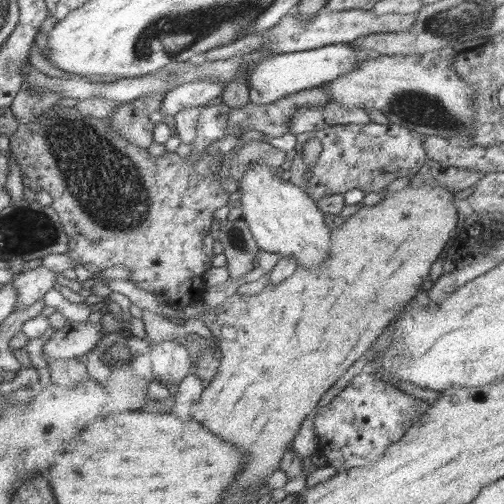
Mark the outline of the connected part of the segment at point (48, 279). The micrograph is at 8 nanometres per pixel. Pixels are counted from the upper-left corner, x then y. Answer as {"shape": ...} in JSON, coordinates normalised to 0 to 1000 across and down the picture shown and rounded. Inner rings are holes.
{"shape":[[[83,526],[32,546],[20,560],[36,587],[32,611],[52,613],[52,609],[67,605],[71,597],[79,597],[87,583],[105,571],[111,546],[111,540],[87,532]]]}

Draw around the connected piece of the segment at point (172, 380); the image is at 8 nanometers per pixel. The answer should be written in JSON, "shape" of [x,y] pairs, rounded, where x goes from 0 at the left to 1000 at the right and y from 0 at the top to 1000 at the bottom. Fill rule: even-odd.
{"shape":[[[363,671],[306,681],[298,688],[298,714],[306,750],[323,758],[339,782],[379,738],[381,718]]]}

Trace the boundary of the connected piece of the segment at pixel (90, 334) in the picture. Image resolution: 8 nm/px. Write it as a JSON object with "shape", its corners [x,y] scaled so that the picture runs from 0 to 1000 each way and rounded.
{"shape":[[[133,639],[131,651],[111,655],[103,671],[85,687],[91,710],[149,712],[187,694],[206,667],[196,641]]]}

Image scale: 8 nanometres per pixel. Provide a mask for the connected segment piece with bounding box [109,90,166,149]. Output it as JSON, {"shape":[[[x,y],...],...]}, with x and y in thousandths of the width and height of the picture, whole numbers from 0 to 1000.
{"shape":[[[329,181],[288,187],[282,196],[240,206],[216,232],[216,250],[246,278],[278,294],[294,294],[304,282],[308,246],[298,240],[306,218],[319,216]]]}

